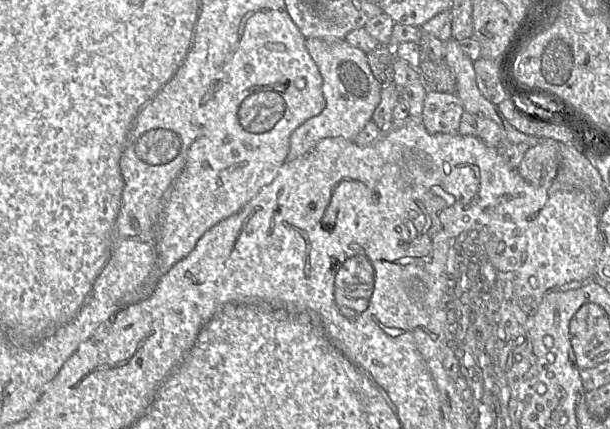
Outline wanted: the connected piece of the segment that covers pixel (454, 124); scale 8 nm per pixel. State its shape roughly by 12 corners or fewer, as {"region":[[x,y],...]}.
{"region":[[427,92],[421,120],[431,134],[457,134],[455,93]]}

